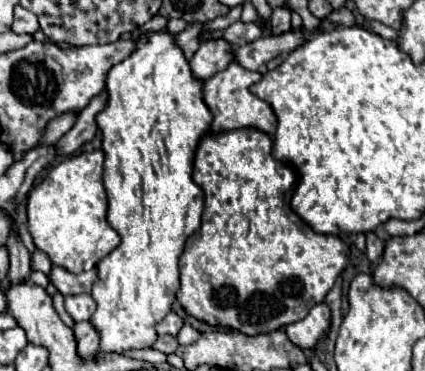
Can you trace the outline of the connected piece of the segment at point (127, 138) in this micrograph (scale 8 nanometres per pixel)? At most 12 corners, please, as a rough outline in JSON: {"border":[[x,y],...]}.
{"border":[[167,29],[107,71],[99,349],[151,347],[213,117]]}

